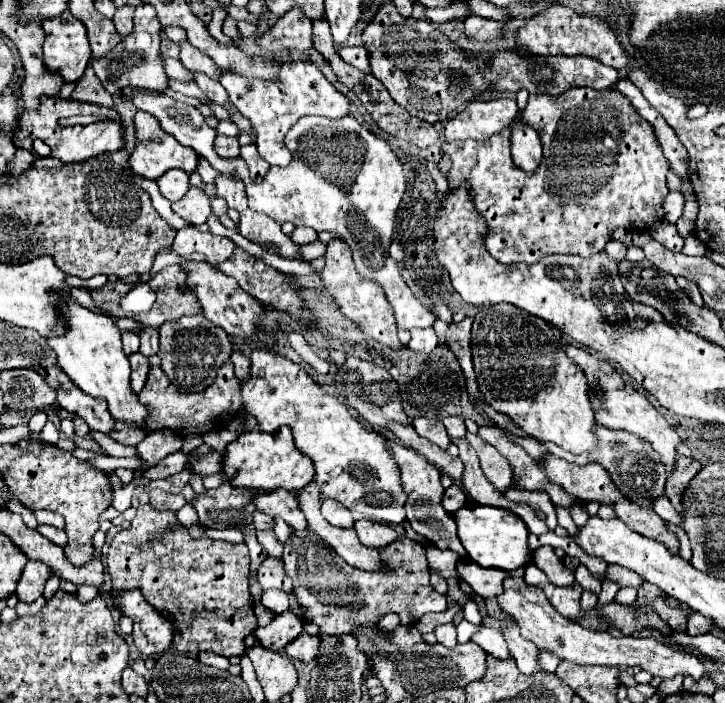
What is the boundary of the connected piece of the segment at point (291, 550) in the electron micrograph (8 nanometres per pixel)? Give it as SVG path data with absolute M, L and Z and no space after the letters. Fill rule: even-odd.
M291 535L285 543L283 561L285 573L293 581L293 595L303 611L303 619L321 627L325 633L347 633L357 627L375 627L387 613L397 613L401 625L415 625L427 611L445 611L445 595L439 595L429 583L429 571L425 569L425 557L421 557L421 545L417 541L399 537L395 545L385 547L391 575L365 573L347 565L339 555L323 541L311 541ZM329 607L347 609L343 617L329 617Z

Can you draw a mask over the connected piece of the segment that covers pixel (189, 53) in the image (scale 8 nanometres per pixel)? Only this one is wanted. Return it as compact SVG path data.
M187 41L181 45L179 60L190 71L201 71L211 79L219 80L221 74L219 67L210 57L205 57L199 49L193 49L193 45Z

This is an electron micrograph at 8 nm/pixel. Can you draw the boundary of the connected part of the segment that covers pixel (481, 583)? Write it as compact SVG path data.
M465 561L457 567L463 581L469 583L469 587L481 595L481 597L499 597L503 593L503 581L507 577L523 577L523 569L515 569L505 573L503 569L481 569L479 565L473 565L473 561Z

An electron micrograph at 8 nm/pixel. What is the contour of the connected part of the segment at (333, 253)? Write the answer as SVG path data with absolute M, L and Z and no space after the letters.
M333 239L329 245L327 245L327 253L325 253L325 267L321 271L321 277L323 277L323 283L327 287L327 291L335 297L341 313L349 319L353 319L369 337L377 339L379 343L391 347L391 349L401 349L401 341L397 337L397 323L395 323L395 315L393 315L393 309L381 289L381 285L377 285L375 281L367 281L363 279L355 265L353 265L353 259L351 255L347 255L347 245L345 241L341 239Z

